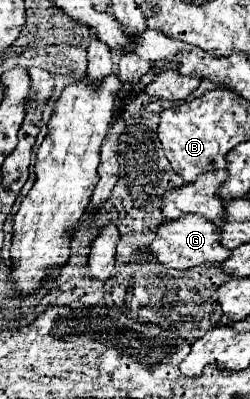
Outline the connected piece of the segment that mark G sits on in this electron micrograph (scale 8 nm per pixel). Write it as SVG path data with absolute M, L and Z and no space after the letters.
M188 215L188 217L176 219L176 221L168 221L166 225L162 225L158 229L158 235L152 243L152 257L172 269L192 269L192 267L200 267L204 263L220 265L222 261L226 261L226 257L230 257L230 251L226 247L222 247L218 229L220 227L216 223L208 221L202 215Z

